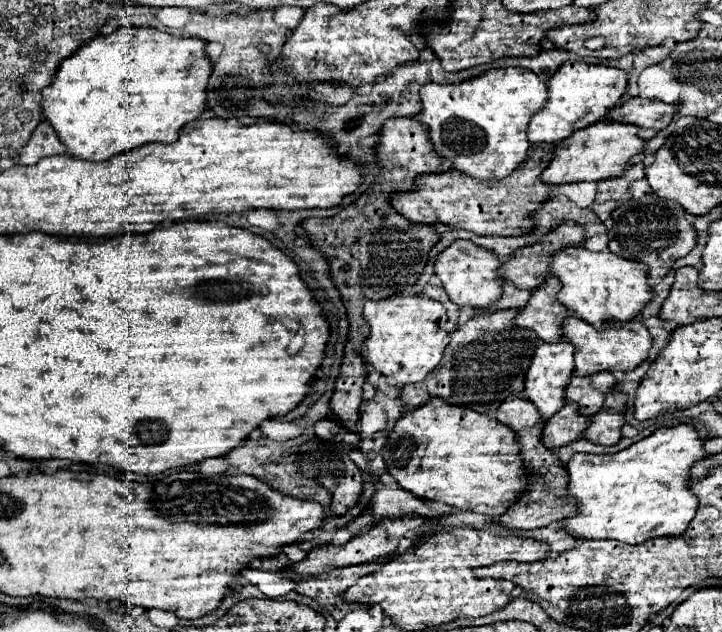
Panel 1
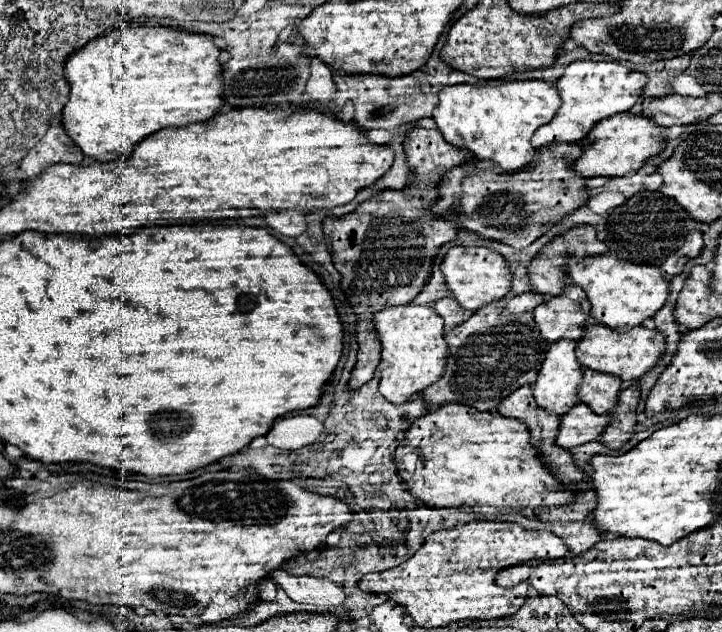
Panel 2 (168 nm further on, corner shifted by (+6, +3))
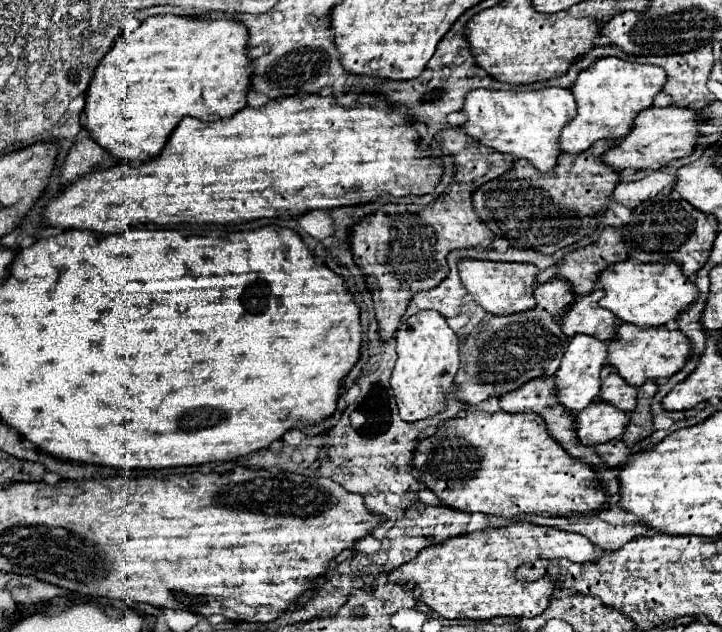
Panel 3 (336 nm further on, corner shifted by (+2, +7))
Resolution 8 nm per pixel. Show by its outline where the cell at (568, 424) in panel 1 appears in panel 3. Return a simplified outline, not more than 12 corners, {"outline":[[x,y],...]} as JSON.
{"outline":[[604,402],[576,414],[582,444],[622,438],[630,418]]}

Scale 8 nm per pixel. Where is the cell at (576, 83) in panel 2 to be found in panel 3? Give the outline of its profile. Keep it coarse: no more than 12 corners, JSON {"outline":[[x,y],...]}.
{"outline":[[600,58],[572,84],[562,152],[628,134],[666,84],[660,66]]}

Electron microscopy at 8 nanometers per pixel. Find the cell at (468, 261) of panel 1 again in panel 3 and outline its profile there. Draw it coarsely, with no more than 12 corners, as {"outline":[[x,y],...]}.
{"outline":[[458,260],[464,288],[490,314],[534,308],[538,268]]}

